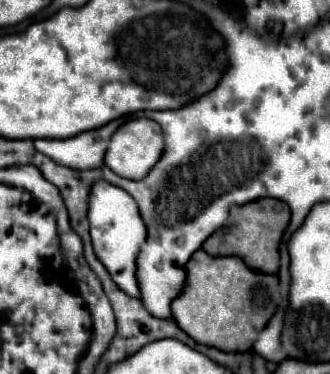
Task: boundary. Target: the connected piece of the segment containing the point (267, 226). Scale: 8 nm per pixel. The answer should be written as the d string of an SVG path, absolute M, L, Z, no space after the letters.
M261 198L245 206L231 206L227 224L221 226L213 236L205 240L203 250L209 252L211 256L239 256L253 270L265 274L277 274L279 244L289 220L291 220L289 206L283 200L275 200L275 198Z

